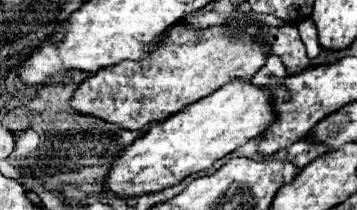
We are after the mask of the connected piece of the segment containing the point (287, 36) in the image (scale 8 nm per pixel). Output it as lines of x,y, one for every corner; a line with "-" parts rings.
265,26
263,38
267,40
271,54
279,56
283,64
287,66
287,72
301,72
310,66
310,59
305,54
305,46
301,42
301,36
295,26
281,26
281,28
269,28

